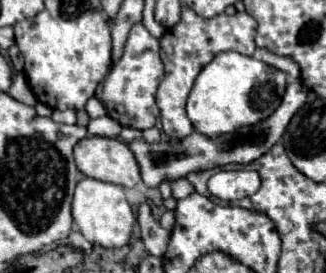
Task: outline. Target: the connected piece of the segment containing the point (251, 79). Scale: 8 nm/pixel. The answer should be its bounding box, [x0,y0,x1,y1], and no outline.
[187,52,287,138]

